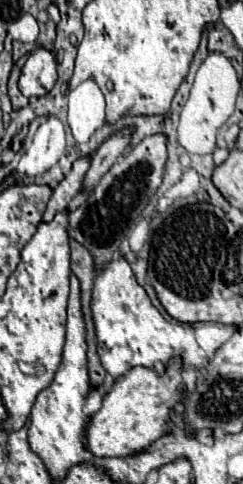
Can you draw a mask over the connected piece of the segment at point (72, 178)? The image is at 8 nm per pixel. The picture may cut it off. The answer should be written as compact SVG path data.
M82 156L74 162L72 166L72 172L52 190L52 198L46 206L46 212L42 216L42 222L50 222L58 212L66 210L66 206L70 204L70 200L78 194L78 190L82 188L82 180L84 180L84 174L90 166L90 158Z

